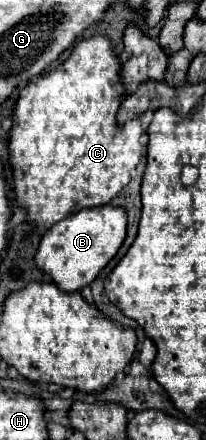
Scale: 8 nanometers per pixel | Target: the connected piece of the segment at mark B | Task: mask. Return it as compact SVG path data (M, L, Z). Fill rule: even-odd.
M93 206L83 208L75 214L69 214L61 222L53 224L41 238L39 250L35 254L35 264L51 274L53 282L61 290L77 292L83 286L89 286L97 274L109 264L125 240L127 216L121 206Z

